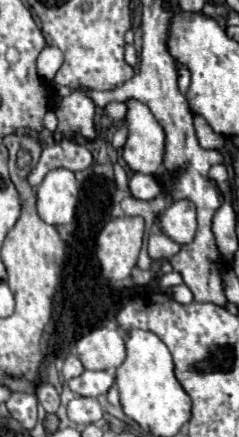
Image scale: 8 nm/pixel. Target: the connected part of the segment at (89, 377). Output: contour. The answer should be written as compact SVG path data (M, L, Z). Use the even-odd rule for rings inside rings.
M86 370L84 374L80 374L78 378L72 378L68 382L68 386L74 394L92 396L92 398L106 394L112 384L114 384L114 374L110 370L100 370L100 372Z

